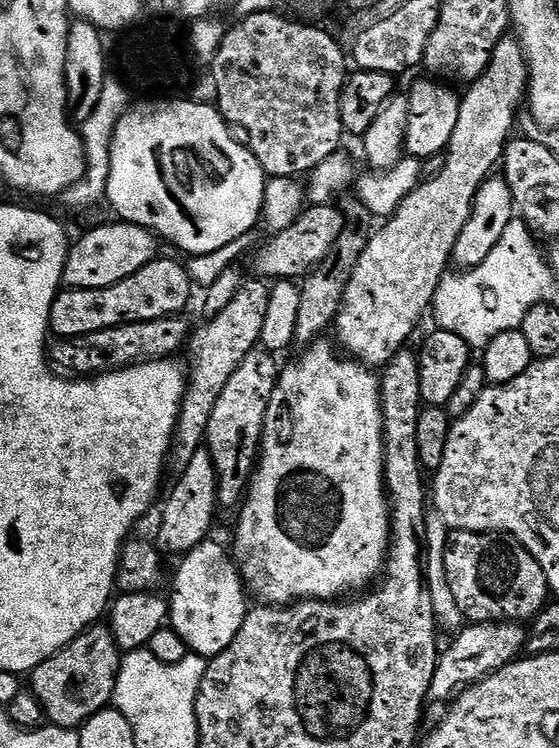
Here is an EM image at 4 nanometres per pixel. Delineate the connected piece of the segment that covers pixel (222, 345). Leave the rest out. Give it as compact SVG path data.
M245 279L240 289L234 294L217 317L205 319L201 328L191 333L186 344L186 353L192 359L188 390L184 393L184 402L180 405L180 421L176 424L176 434L170 453L171 467L182 470L189 464L190 458L205 443L208 435L210 414L214 410L214 402L222 395L222 389L234 370L242 366L242 358L250 354L260 344L262 326L266 326L266 310L270 306L270 288L263 279Z

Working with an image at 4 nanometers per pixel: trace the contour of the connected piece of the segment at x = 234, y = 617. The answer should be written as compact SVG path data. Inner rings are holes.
M206 539L184 554L174 578L172 596L168 600L169 625L186 642L191 653L207 660L230 646L250 610L249 605L246 606L248 596L235 559L214 541Z

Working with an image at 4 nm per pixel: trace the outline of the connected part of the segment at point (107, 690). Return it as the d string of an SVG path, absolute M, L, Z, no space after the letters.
M97 622L30 673L30 691L49 725L79 729L95 712L113 703L122 653L107 623Z

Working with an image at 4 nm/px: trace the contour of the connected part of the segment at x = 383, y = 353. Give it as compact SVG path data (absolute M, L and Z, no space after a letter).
M519 39L500 40L490 58L488 69L477 80L467 85L466 91L460 97L458 124L443 153L443 170L432 180L424 180L418 184L398 205L396 212L383 221L384 228L378 229L377 232L375 229L371 233L362 258L358 258L358 266L352 271L334 325L334 333L336 332L337 338L340 339L339 347L351 359L359 360L365 366L388 364L390 358L394 358L394 354L409 343L412 331L420 324L420 315L431 309L436 287L452 264L454 242L458 242L458 234L462 234L462 226L466 226L472 213L474 198L481 184L493 175L492 167L495 164L497 167L503 161L504 145L513 135L516 111L519 110L520 104L522 108L525 103L529 83L528 64L524 61Z

